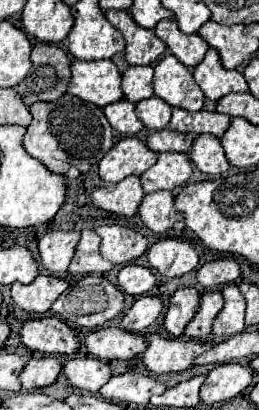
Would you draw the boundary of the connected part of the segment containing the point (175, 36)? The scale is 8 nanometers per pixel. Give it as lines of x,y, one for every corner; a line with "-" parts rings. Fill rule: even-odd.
162,19
154,31
186,67
196,67
206,55
206,49
210,49
210,45
206,45
206,41
196,33
184,35
174,19

